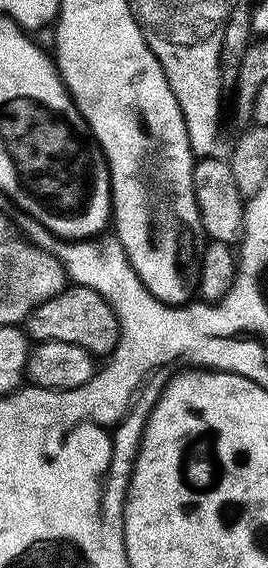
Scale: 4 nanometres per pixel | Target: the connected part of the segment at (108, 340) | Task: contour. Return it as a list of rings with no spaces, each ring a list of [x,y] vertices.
[[[78,286],[68,287],[57,298],[42,304],[25,321],[25,328],[32,337],[69,342],[81,346],[96,358],[110,358],[119,344],[119,316],[111,309],[111,303],[101,298],[101,294]]]

